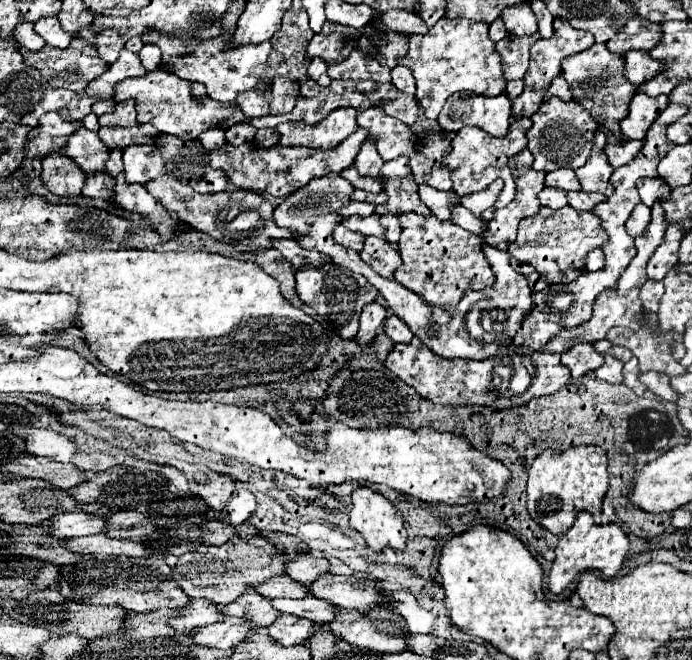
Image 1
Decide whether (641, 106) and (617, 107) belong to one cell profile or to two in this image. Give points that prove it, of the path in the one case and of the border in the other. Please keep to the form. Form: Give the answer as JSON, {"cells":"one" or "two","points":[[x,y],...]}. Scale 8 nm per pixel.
{"cells":"two","points":[[625,140],[624,137],[622,137],[620,123],[622,119],[626,118],[633,96],[635,96],[635,94],[637,94],[638,91]]}

